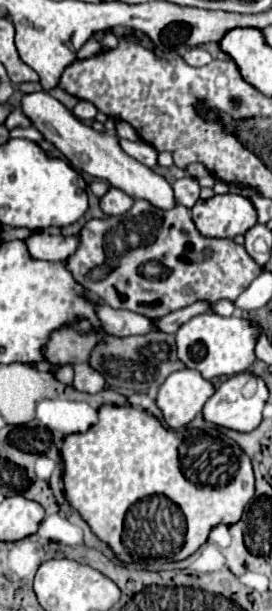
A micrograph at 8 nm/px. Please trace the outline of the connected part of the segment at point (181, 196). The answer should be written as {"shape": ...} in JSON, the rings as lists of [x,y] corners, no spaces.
{"shape":[[[192,177],[178,179],[174,183],[174,195],[176,195],[176,199],[178,199],[180,205],[184,205],[184,207],[190,209],[198,201],[198,197],[200,197],[200,185]]]}

